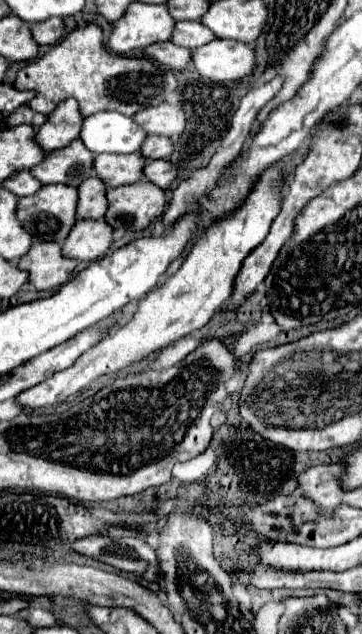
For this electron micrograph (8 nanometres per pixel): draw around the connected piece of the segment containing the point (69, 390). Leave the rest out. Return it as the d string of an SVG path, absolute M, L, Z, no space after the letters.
M282 163L264 171L264 175L256 181L254 191L250 191L250 195L246 197L246 203L242 203L242 207L234 215L222 219L220 223L214 223L210 231L202 233L202 237L186 255L182 267L172 277L168 277L166 283L140 299L140 309L124 327L110 333L106 339L102 339L102 343L98 343L98 347L86 351L86 355L80 355L78 363L74 363L66 371L58 371L38 387L22 391L16 397L16 403L24 409L40 409L62 403L100 375L114 373L130 365L132 361L156 353L158 349L164 349L178 339L202 329L222 307L222 303L230 299L234 275L240 271L242 261L248 257L248 253L266 239L268 229L280 211L280 195L288 189L288 183L280 177L280 165Z

